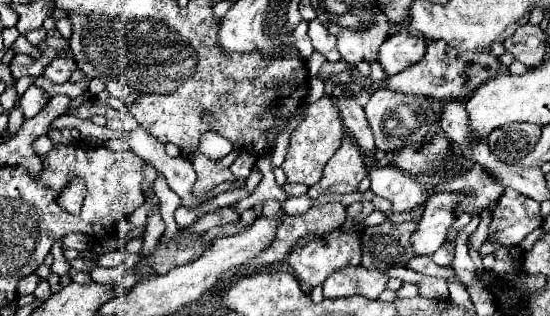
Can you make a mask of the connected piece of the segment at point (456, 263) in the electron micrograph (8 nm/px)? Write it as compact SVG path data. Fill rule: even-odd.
M472 216L471 221L456 238L455 255L452 268L455 275L462 281L465 287L468 287L476 278L476 268L469 255L466 244L467 239L477 229L480 223L480 216Z

